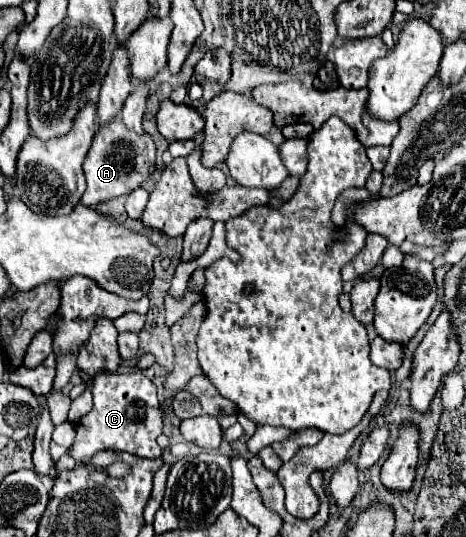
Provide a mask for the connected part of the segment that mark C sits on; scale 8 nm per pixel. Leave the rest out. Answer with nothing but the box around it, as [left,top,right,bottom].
[70,373,162,465]

